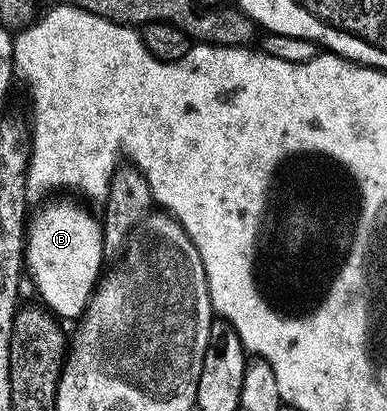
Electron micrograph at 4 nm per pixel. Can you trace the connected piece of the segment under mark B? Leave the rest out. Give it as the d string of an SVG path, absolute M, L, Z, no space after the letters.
M51 201L47 202L49 205L33 221L31 218L27 226L24 247L26 273L27 276L32 276L36 291L45 301L43 304L49 313L60 319L65 319L64 317L79 319L84 316L84 310L87 309L92 294L96 292L102 270L105 268L104 230L101 222L97 218L95 221L82 206L75 205L72 201Z

